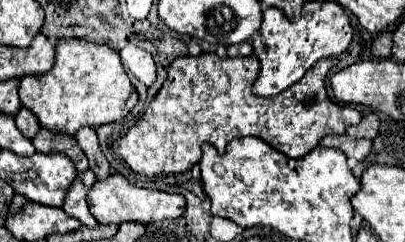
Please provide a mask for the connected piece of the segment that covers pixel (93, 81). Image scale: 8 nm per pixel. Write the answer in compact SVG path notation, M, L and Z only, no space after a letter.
M57 40L55 44L55 64L45 74L27 74L19 80L19 98L23 106L33 110L41 126L47 130L59 130L65 134L75 134L83 126L97 128L107 122L121 120L137 104L137 90L131 84L119 54L109 44L95 44L91 40Z

